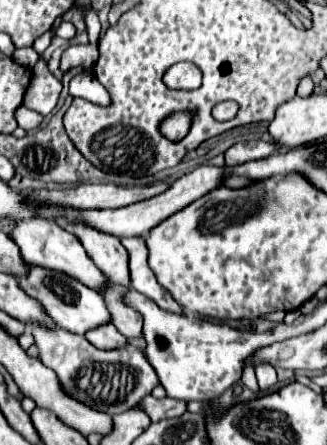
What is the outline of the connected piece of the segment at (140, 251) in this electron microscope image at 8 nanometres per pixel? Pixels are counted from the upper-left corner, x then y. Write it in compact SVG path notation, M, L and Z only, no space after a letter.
M133 236L133 238L121 238L121 244L127 248L129 252L129 274L131 274L131 288L135 288L137 292L149 296L151 300L155 300L161 308L169 310L169 312L183 312L183 308L173 300L173 296L161 288L161 284L157 282L157 278L153 276L153 270L147 264L147 248L145 248L145 240L141 236Z

